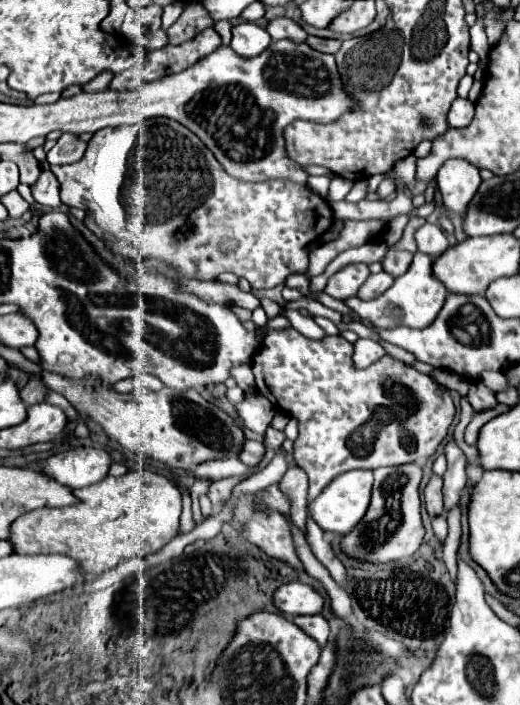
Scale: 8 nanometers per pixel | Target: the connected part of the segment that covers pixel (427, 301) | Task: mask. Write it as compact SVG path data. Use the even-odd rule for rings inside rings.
M417 251L407 273L397 277L395 285L389 287L383 295L379 295L377 299L371 299L371 301L351 297L351 299L345 299L343 303L349 309L353 309L361 319L369 319L373 325L377 325L381 329L391 329L395 325L423 329L423 327L431 325L431 321L435 321L435 317L439 315L439 309L443 307L443 303L447 299L445 285L439 283L439 279L433 275L433 261L435 259L431 255Z

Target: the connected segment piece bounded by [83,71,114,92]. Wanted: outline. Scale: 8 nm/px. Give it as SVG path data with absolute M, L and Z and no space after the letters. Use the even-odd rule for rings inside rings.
M104 71L99 74L95 79L84 85L83 91L85 92L98 92L106 89L114 77L110 71Z

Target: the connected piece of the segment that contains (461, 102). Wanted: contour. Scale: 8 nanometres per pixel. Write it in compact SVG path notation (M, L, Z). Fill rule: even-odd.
M455 99L449 113L447 113L447 125L451 129L461 129L467 127L473 121L473 113L475 113L475 105L469 99Z

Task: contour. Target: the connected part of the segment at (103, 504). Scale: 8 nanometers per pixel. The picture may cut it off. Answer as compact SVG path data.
M145 469L127 471L121 477L109 475L107 479L91 487L75 489L75 495L81 499L79 505L35 509L19 517L11 527L13 531L11 543L15 545L15 551L25 553L25 555L37 555L37 553L69 555L83 565L85 573L99 575L107 569L117 567L121 561L127 561L133 557L147 557L147 555L161 551L177 535L179 517L181 517L181 493L175 487L175 483L167 479L165 475L151 473Z

